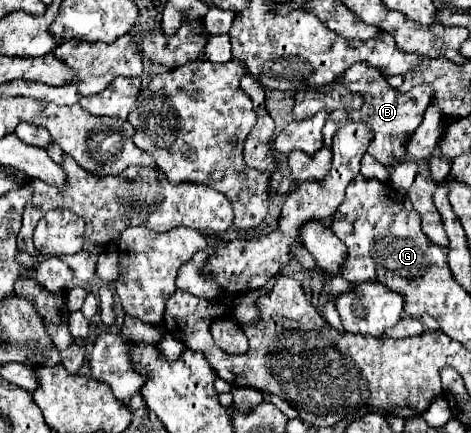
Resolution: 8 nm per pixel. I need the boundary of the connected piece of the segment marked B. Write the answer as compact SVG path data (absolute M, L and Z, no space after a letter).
M368 64L350 66L350 70L346 70L346 74L342 74L342 78L338 78L336 82L344 84L346 88L350 88L354 92L360 92L366 98L362 110L354 112L354 116L350 120L366 122L374 130L374 138L372 138L372 142L368 146L368 154L372 154L386 168L392 168L392 166L400 164L404 160L404 156L406 156L408 140L412 138L412 134L420 126L420 122L424 118L424 110L432 102L432 94L434 94L432 86L420 84L402 94L397 89L392 88L386 82L386 78L378 70L370 68Z

